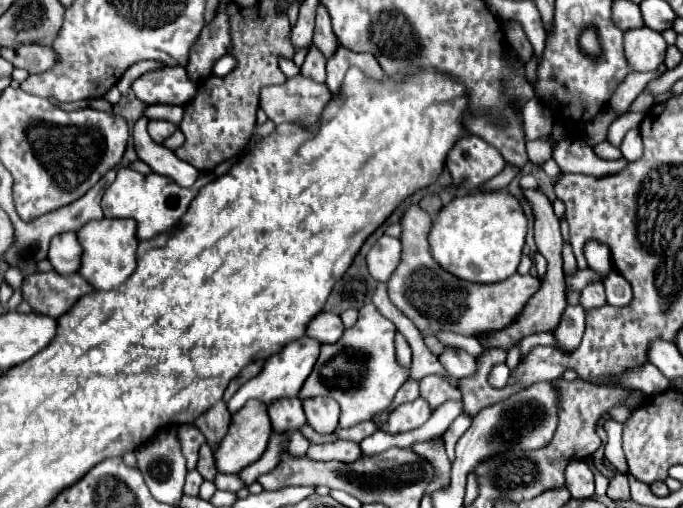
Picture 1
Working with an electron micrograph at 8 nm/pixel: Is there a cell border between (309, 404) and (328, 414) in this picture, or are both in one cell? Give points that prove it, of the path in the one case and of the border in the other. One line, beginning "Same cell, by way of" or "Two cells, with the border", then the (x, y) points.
Same cell, by way of (322, 410)

